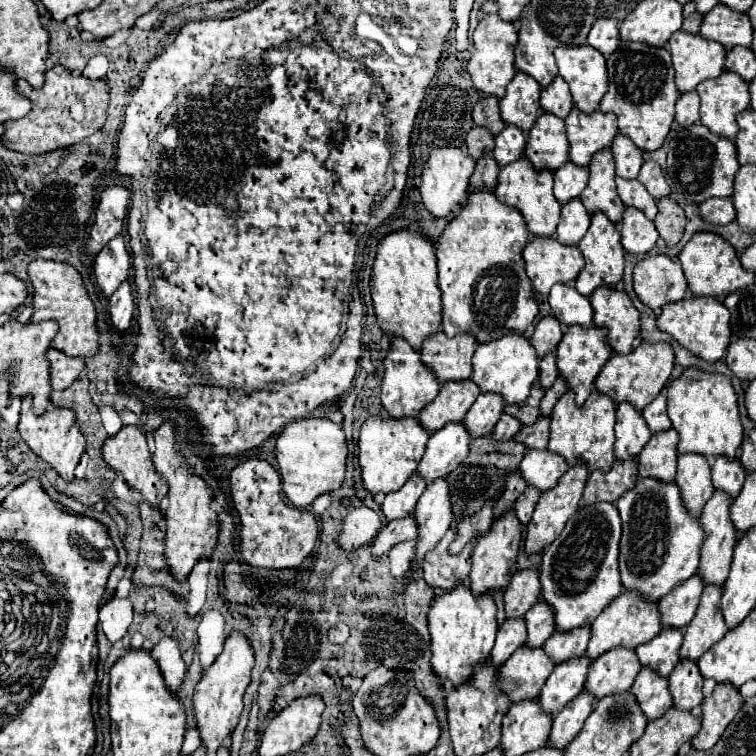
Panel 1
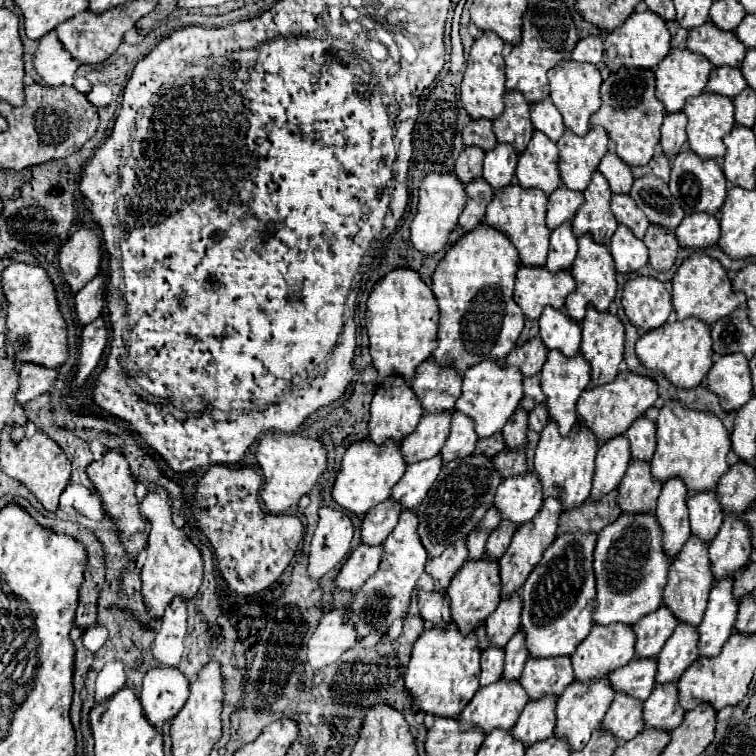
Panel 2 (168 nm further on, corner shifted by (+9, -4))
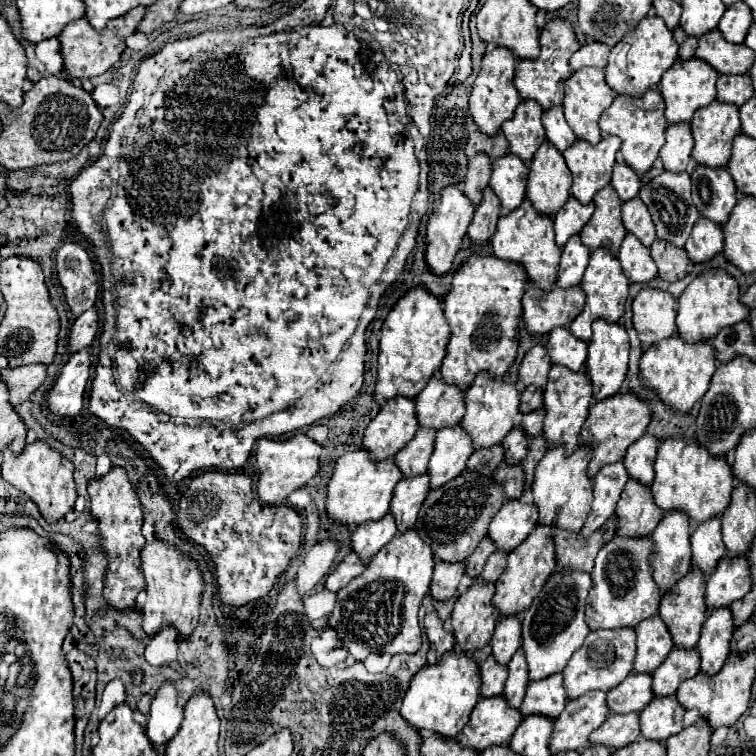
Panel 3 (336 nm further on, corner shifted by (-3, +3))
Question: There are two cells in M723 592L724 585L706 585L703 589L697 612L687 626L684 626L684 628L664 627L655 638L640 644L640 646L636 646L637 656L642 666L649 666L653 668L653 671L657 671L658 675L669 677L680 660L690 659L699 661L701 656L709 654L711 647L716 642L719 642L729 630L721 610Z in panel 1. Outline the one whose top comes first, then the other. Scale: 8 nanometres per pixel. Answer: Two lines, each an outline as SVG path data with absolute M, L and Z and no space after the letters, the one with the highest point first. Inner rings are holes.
M709 584L703 589L693 620L683 628L680 660L699 661L699 658L709 654L711 647L728 632L729 628L721 610L723 592L724 585L719 584Z
M664 627L655 638L636 646L638 659L642 666L649 666L658 675L669 677L680 661L683 639L683 628Z

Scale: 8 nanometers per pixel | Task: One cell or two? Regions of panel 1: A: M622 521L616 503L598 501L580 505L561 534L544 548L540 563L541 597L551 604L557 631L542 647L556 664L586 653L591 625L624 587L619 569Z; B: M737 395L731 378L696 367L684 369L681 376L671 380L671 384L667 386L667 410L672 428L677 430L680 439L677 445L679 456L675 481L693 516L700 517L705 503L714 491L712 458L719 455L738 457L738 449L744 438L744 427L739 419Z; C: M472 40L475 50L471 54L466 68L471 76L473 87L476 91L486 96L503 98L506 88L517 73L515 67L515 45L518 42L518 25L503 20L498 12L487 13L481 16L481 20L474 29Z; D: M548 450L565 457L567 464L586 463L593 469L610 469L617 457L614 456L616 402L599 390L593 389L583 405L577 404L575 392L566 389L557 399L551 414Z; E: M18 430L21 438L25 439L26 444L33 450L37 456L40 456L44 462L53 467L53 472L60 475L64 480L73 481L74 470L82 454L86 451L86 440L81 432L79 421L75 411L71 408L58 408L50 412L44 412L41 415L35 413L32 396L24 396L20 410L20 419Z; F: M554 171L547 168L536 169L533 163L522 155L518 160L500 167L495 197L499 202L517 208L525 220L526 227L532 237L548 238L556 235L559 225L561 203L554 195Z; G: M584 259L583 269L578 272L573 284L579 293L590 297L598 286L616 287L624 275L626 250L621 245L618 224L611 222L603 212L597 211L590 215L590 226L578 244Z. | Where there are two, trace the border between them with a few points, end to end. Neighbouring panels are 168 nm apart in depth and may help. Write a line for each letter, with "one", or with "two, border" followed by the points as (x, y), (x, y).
A: two, border (591, 623), (587, 621), (570, 629), (557, 630)
B: two, border (679, 455), (688, 451), (696, 451), (711, 458)
C: one
D: one
E: one
F: one
G: one

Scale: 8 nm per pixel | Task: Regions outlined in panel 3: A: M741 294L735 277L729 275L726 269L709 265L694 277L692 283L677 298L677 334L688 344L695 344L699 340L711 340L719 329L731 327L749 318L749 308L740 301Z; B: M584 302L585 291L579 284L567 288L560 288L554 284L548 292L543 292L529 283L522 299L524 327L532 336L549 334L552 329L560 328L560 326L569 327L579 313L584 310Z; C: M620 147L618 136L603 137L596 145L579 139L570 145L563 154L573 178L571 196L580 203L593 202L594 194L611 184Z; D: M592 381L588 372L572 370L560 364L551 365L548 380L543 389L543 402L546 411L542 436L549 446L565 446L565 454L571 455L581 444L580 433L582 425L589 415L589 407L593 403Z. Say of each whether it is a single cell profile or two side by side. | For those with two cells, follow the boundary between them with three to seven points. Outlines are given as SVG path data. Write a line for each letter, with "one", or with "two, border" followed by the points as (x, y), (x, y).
A: one
B: one
C: one
D: one

